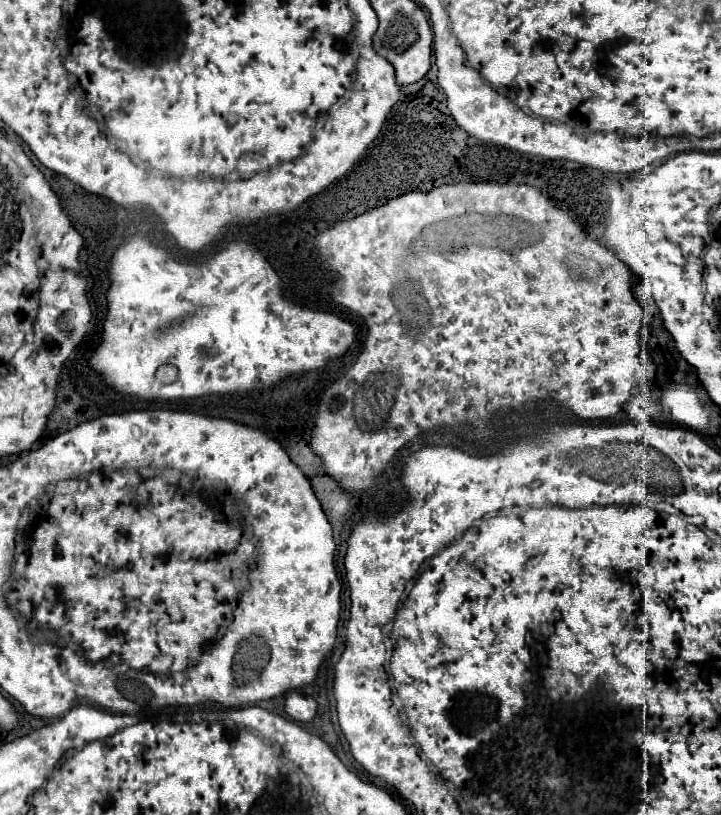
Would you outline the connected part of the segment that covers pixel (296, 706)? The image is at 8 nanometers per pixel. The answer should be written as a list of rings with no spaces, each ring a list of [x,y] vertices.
[[[298,691],[288,693],[286,697],[286,713],[300,723],[310,723],[316,717],[316,701],[312,697],[304,697]]]

